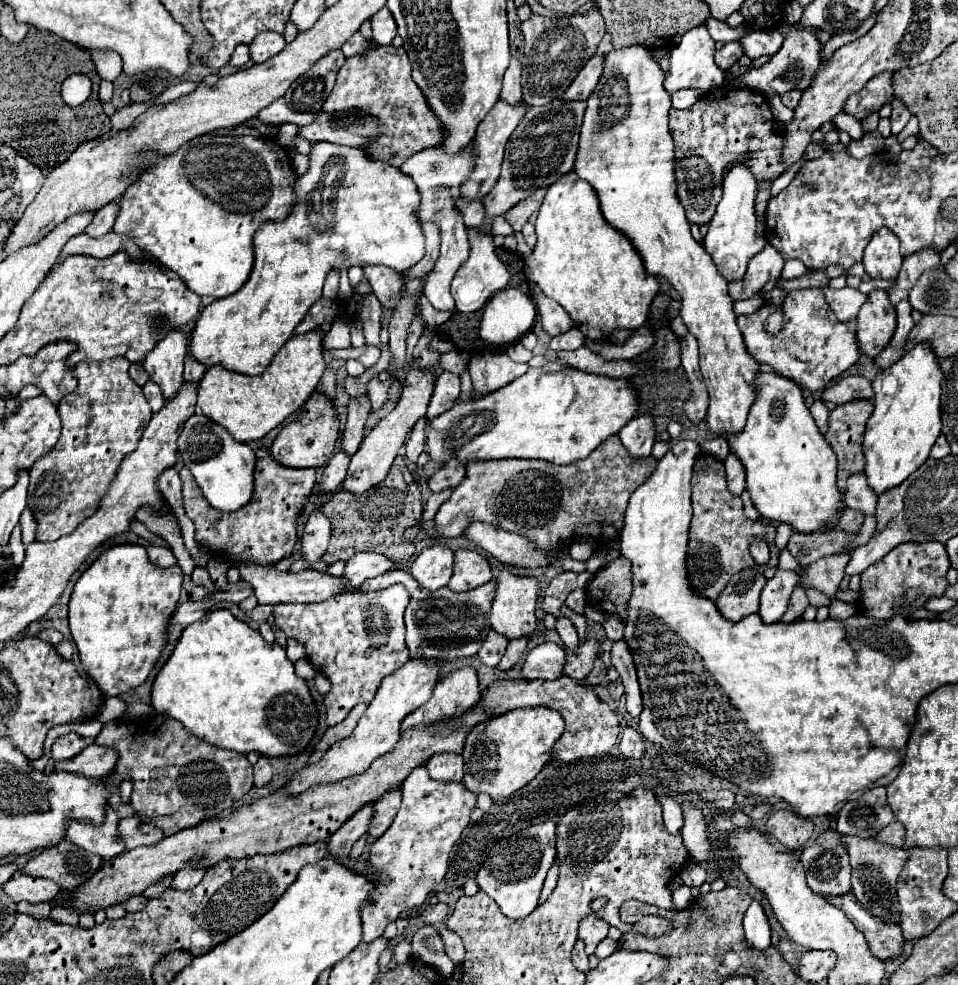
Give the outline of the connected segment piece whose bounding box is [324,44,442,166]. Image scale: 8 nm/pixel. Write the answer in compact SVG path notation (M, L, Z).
M370 46L368 50L346 58L344 66L338 70L338 78L332 94L324 102L324 112L346 112L352 108L364 110L366 114L380 120L376 136L362 148L370 158L388 162L390 166L400 166L412 154L440 146L442 126L430 114L430 106L424 102L422 90L414 84L410 76L410 62L404 48Z

